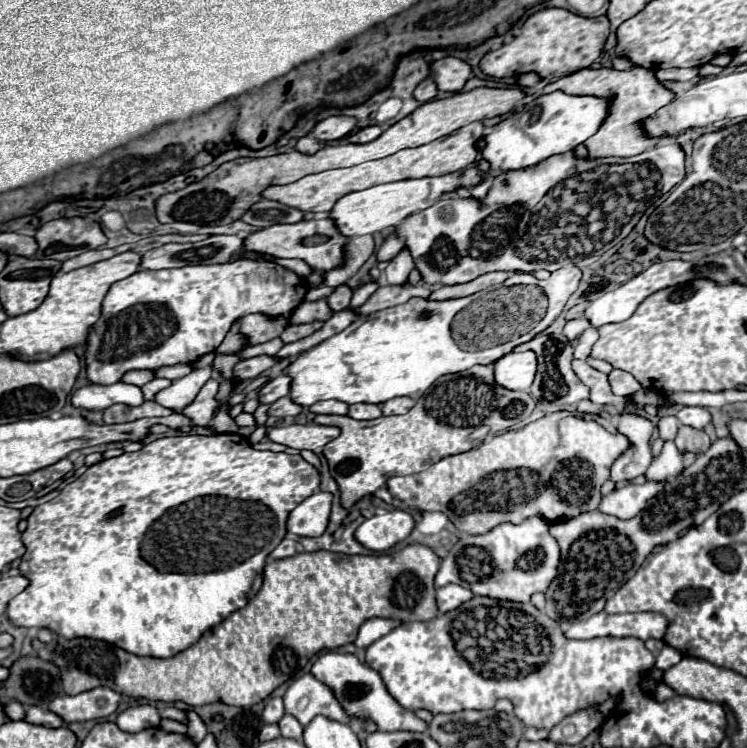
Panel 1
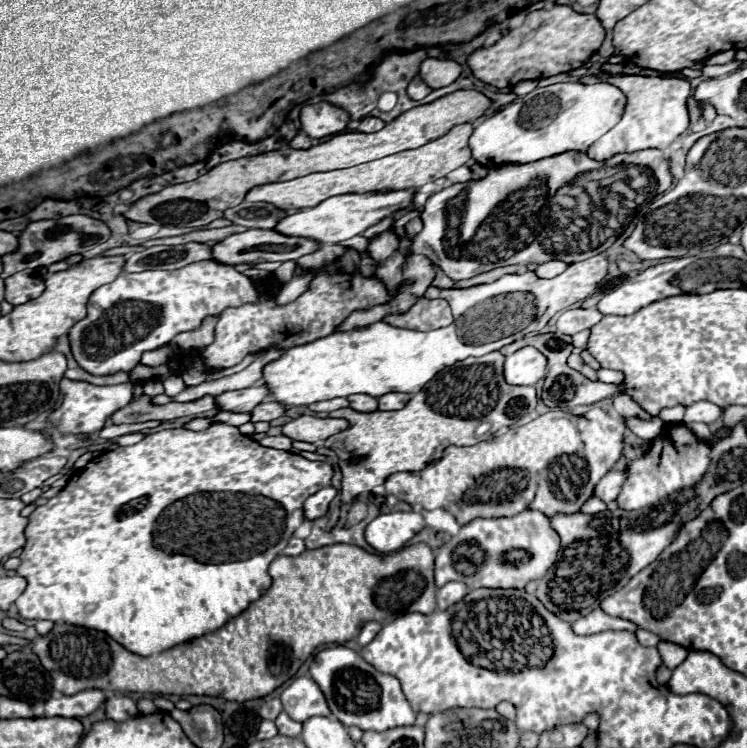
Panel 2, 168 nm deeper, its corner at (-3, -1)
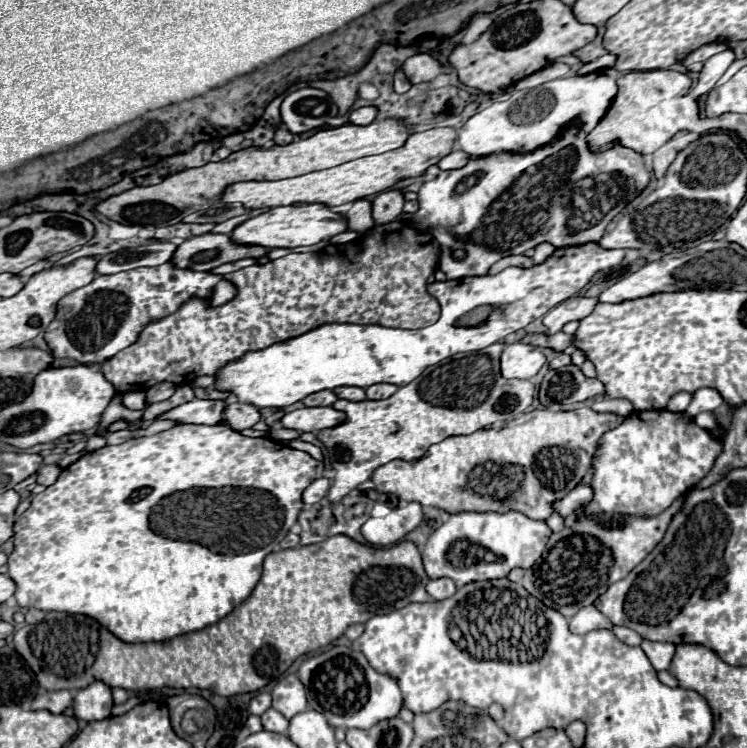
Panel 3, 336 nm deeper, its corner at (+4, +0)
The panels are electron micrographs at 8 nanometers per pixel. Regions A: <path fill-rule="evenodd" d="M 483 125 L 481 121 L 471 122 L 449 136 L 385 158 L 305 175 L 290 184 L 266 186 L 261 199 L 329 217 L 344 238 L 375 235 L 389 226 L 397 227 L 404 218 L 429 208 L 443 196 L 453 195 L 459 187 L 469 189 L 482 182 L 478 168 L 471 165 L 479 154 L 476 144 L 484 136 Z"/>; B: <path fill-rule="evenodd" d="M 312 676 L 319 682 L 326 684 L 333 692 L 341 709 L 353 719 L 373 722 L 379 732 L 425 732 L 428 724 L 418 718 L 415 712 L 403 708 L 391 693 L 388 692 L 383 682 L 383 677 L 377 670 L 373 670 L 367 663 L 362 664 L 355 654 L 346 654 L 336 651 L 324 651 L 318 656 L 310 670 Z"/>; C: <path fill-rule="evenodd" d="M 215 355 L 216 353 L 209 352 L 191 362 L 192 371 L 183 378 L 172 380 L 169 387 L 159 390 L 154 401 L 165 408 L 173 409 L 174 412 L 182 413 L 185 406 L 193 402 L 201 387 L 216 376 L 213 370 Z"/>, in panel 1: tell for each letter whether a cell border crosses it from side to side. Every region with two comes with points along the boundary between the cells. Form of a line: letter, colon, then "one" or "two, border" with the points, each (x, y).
A: two, border (471, 166), (443, 175), (398, 179), (349, 191), (341, 195), (324, 215)
B: one
C: one

